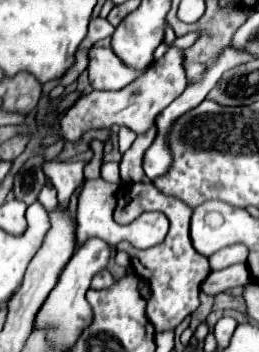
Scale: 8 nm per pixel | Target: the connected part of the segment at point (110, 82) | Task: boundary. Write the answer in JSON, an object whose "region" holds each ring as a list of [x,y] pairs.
{"region":[[[93,46],[89,58],[89,82],[95,90],[121,90],[145,74],[145,70],[129,68],[111,48]]]}

